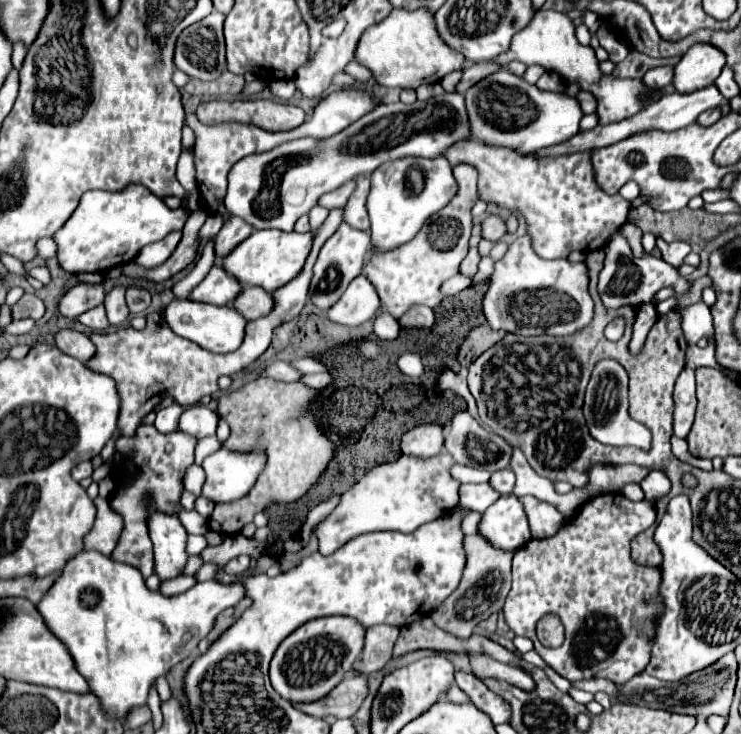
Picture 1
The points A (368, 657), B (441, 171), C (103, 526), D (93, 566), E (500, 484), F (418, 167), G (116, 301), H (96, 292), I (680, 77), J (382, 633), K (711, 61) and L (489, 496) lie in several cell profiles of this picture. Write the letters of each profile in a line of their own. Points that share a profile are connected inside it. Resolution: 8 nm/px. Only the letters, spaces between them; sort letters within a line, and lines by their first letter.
A J
B F
C
D
E
G
H
I K
L

